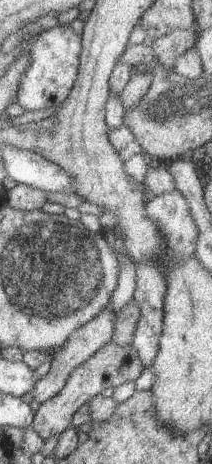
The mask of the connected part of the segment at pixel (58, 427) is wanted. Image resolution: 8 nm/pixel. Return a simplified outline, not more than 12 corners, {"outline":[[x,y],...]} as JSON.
{"outline":[[106,343],[38,407],[30,429],[45,442],[71,427],[96,395],[136,382],[132,345]]}

